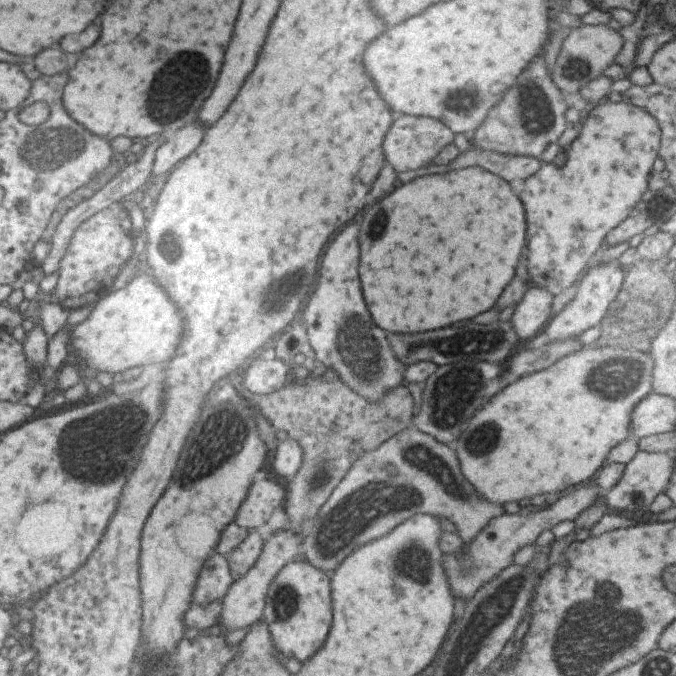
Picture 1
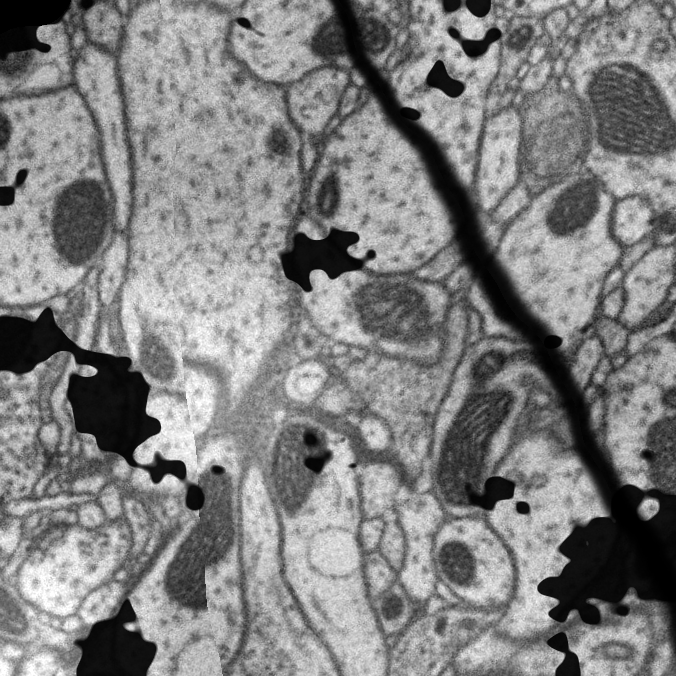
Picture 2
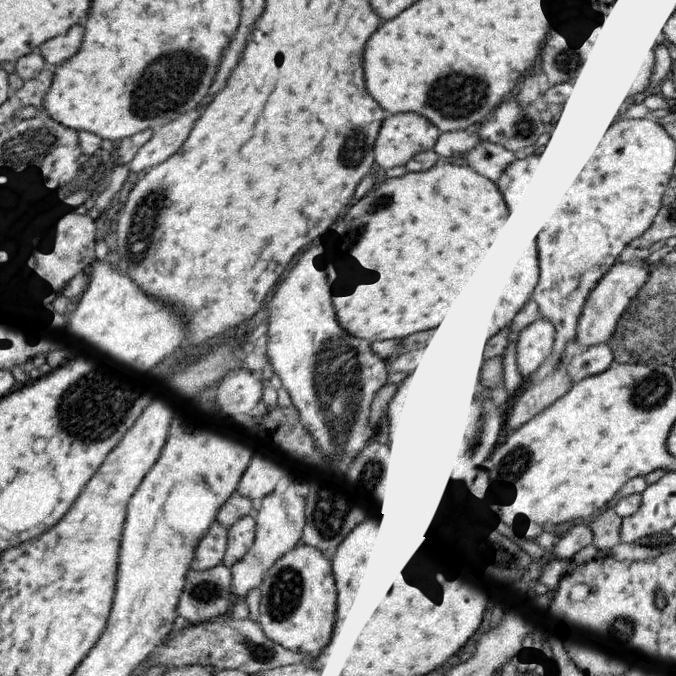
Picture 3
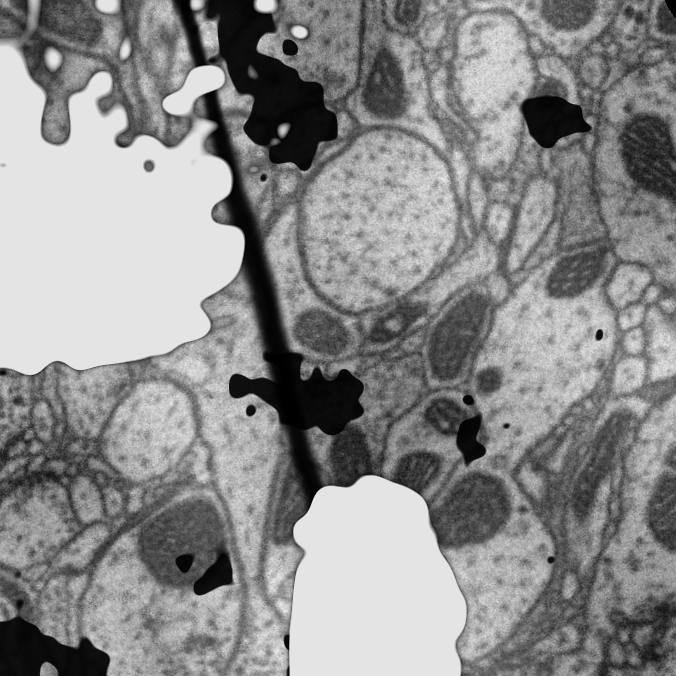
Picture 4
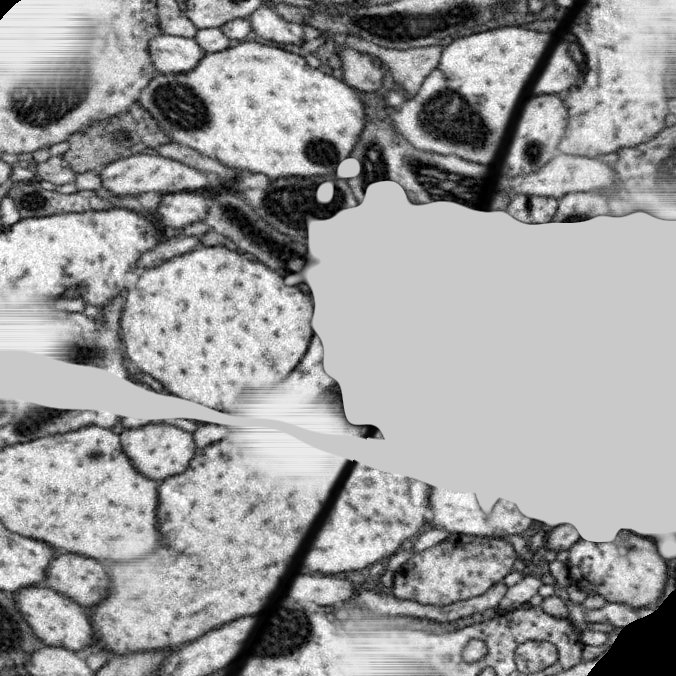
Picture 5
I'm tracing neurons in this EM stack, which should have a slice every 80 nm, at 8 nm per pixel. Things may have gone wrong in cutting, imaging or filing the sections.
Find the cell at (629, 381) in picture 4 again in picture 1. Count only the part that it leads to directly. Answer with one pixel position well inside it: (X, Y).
(493, 549)

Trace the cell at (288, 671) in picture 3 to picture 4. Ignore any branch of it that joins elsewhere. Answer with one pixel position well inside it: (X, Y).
(484, 551)

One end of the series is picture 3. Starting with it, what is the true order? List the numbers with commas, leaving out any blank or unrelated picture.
3, 2, 1, 5, 4

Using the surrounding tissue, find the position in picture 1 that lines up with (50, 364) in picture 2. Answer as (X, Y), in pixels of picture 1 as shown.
(80, 188)

